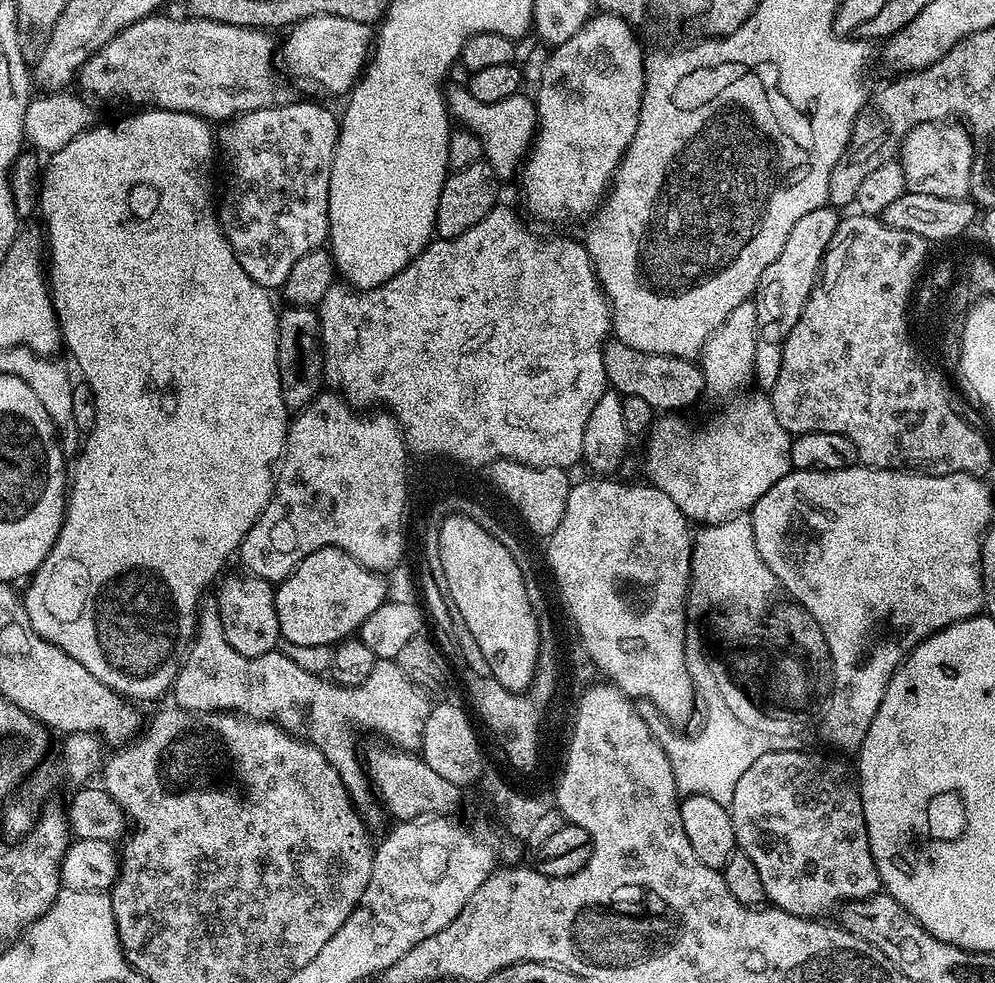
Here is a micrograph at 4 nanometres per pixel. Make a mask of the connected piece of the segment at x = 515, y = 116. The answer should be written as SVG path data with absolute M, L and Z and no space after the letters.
M449 87L444 94L448 103L448 115L459 127L469 128L482 142L484 160L495 170L501 181L515 177L521 171L522 165L535 141L538 131L536 105L524 94L504 98L502 102L478 102L467 87Z

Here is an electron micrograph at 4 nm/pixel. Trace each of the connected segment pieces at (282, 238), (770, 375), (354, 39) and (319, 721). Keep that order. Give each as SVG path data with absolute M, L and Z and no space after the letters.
M300 100L297 104L276 104L265 108L259 108L253 112L244 112L240 116L232 117L230 122L219 125L215 133L216 143L222 153L222 164L224 160L224 197L218 200L218 215L220 217L220 228L224 236L230 242L238 262L242 262L242 270L254 278L264 288L269 290L283 289L286 282L286 274L290 274L290 266L298 262L306 254L323 249L328 239L328 203L330 202L330 170L336 153L336 137L338 135L338 116L330 109L323 108L320 104L311 104L308 100Z
M825 206L810 210L803 218L794 222L782 254L762 274L754 293L756 306L756 349L754 350L754 384L759 391L771 393L774 382L778 382L778 370L782 370L782 350L790 330L798 322L802 310L812 293L820 274L822 261L828 248L836 239L836 231L842 219L835 207Z
M318 14L306 16L298 24L293 24L287 29L288 37L284 45L279 45L278 56L284 59L284 68L292 76L300 80L309 80L317 84L324 92L332 96L343 97L356 87L357 80L364 74L364 69L370 59L370 49L374 44L374 32L369 25L362 22L354 22L354 18L338 18L334 14Z
M205 598L200 602L200 611L196 617L196 635L188 646L183 657L180 673L176 676L174 693L175 703L188 712L234 712L248 716L252 720L266 720L269 724L277 724L286 732L307 740L338 770L342 782L346 786L352 803L360 810L365 824L375 826L382 817L382 808L374 795L374 789L366 775L365 765L356 757L356 728L364 732L377 732L381 741L402 752L416 752L423 745L426 718L430 700L408 681L406 674L397 666L395 660L377 659L374 670L370 670L370 678L358 686L344 688L328 678L321 678L314 673L302 670L286 656L273 650L261 656L243 656L226 642L222 630L222 618L215 599Z

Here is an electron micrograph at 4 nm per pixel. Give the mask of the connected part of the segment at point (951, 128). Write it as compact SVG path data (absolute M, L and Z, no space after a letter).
M956 122L920 124L910 130L900 148L898 161L905 172L907 187L913 192L962 200L969 195L972 180L974 184L972 137L969 136L967 128Z

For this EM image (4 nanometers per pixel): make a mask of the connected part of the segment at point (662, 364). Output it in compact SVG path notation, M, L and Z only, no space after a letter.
M612 338L604 346L604 365L609 385L621 397L633 396L650 402L653 410L664 414L676 414L680 408L688 408L701 395L705 395L704 371L699 363L683 356L663 356L632 348L619 338Z

